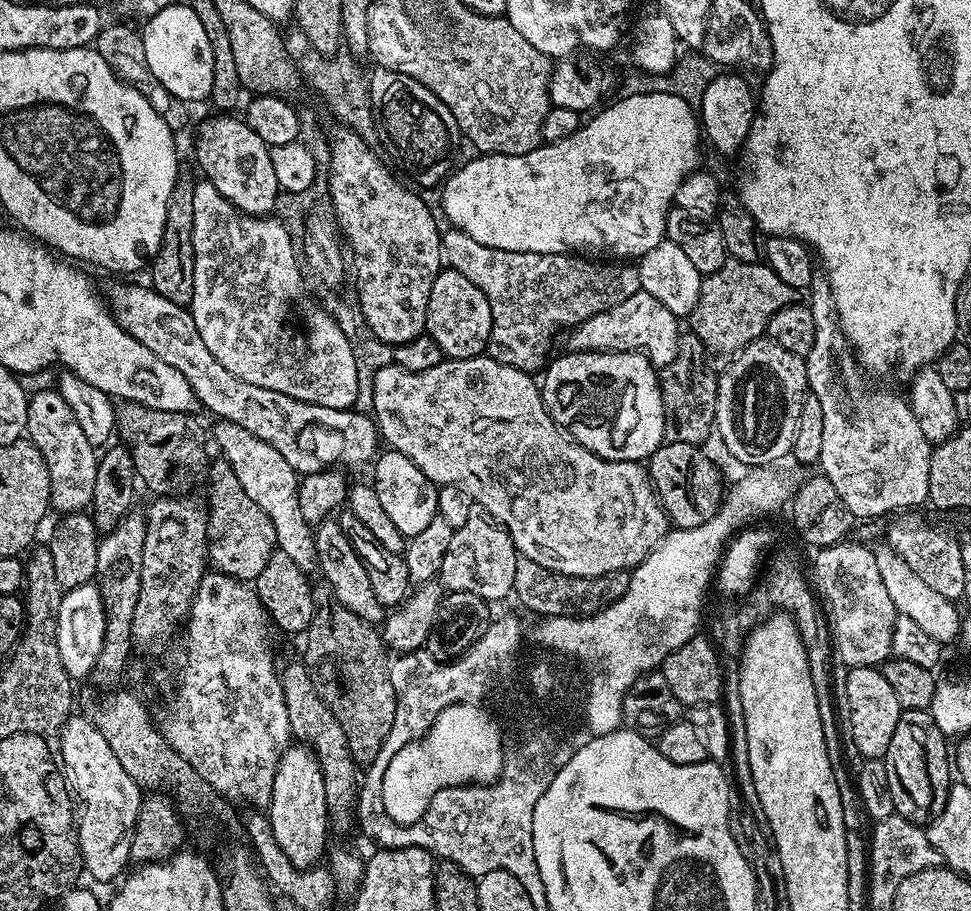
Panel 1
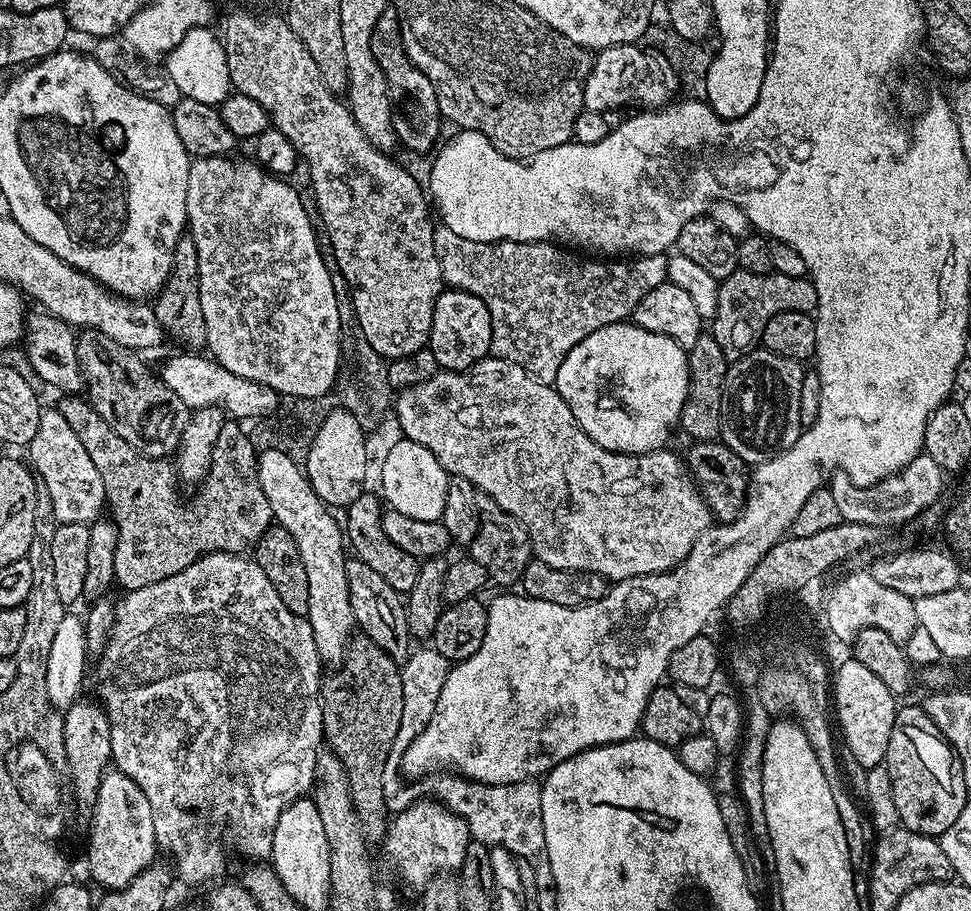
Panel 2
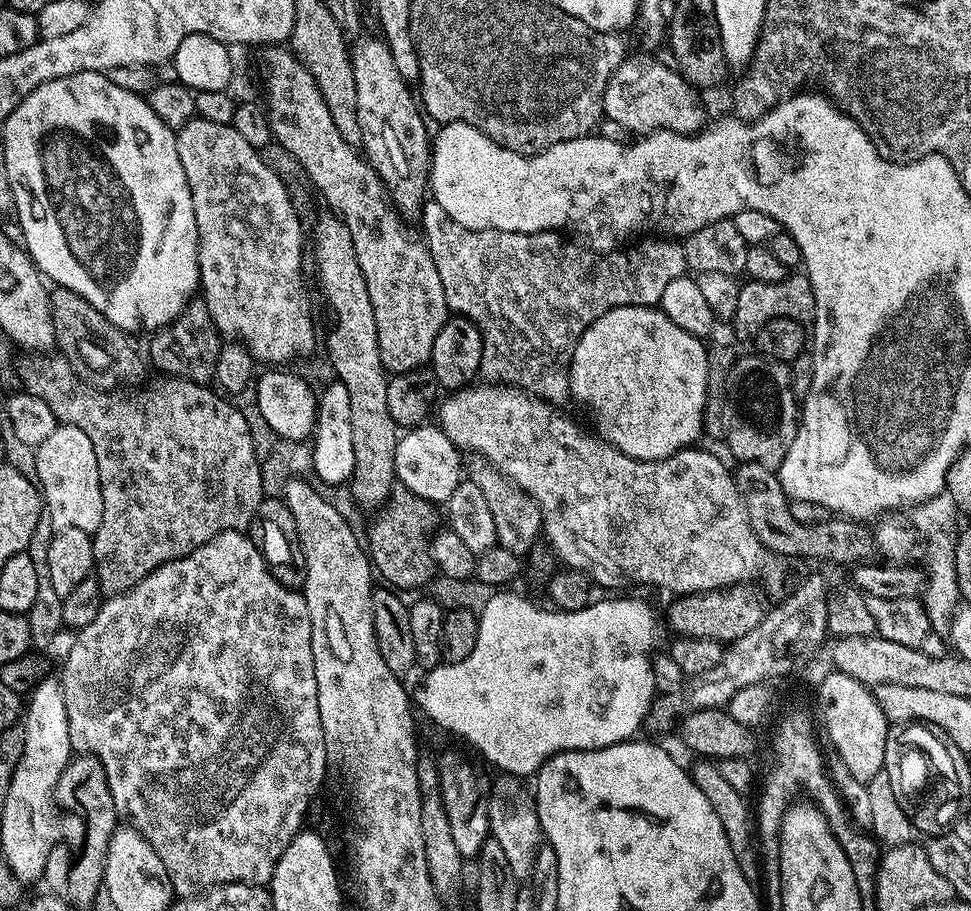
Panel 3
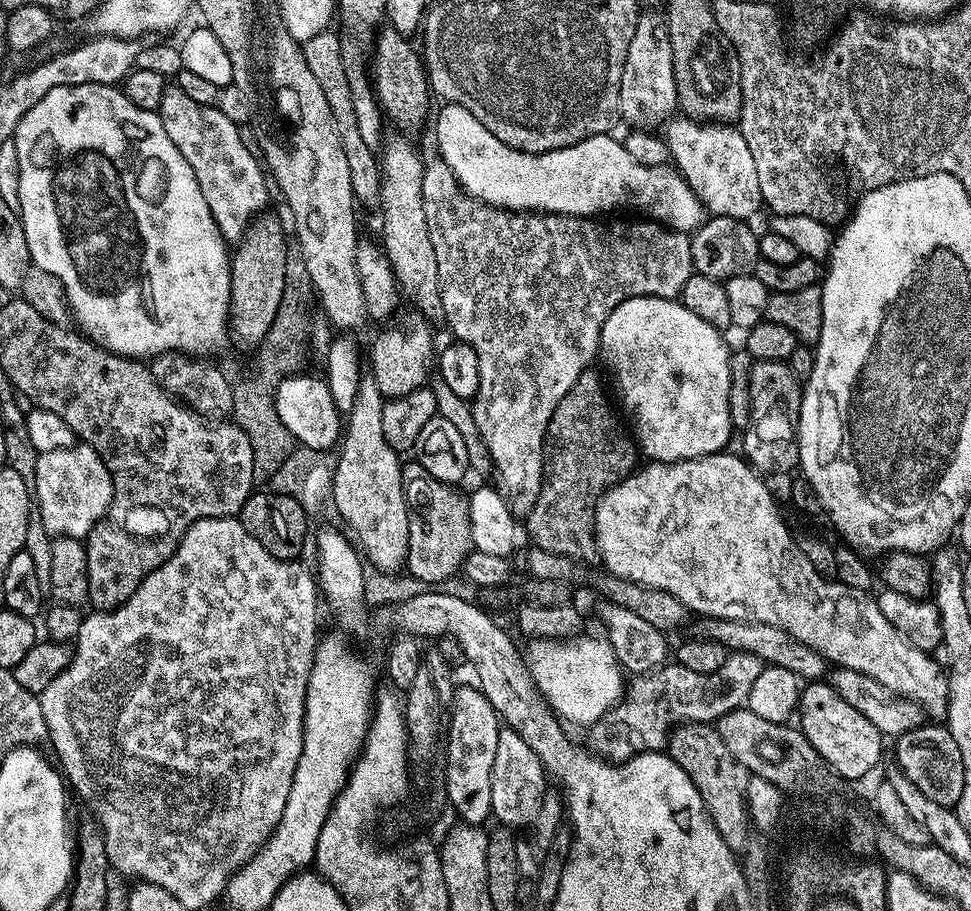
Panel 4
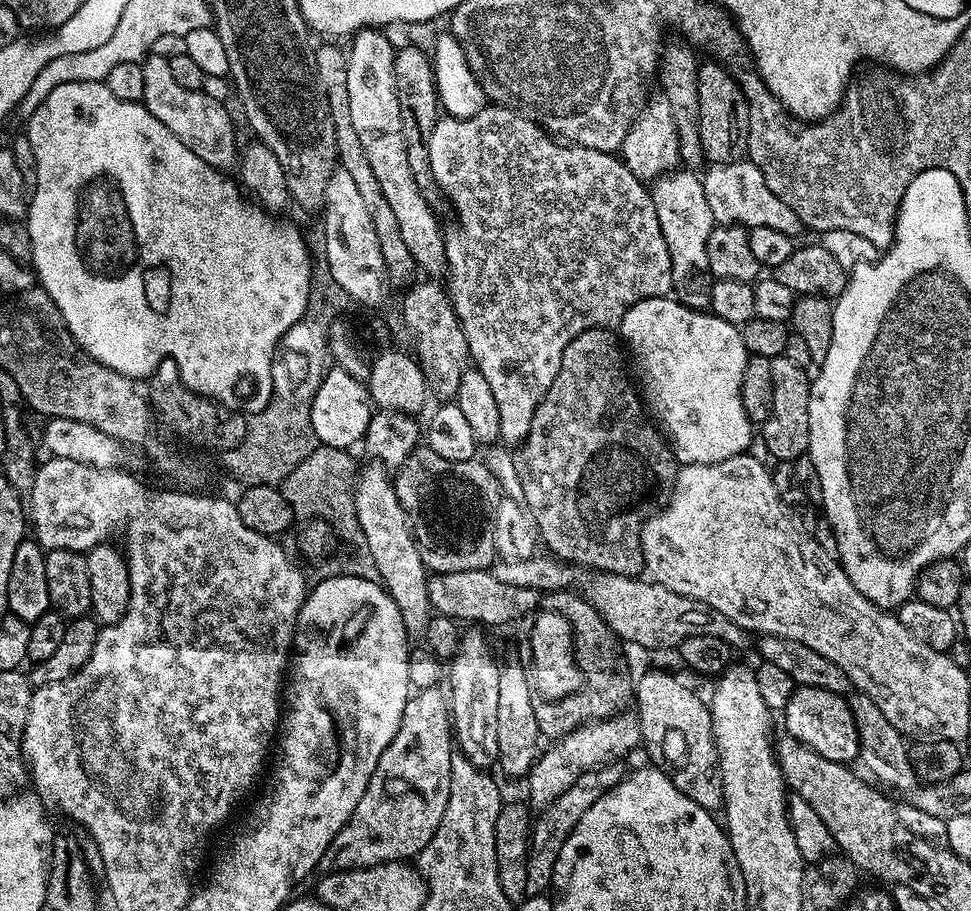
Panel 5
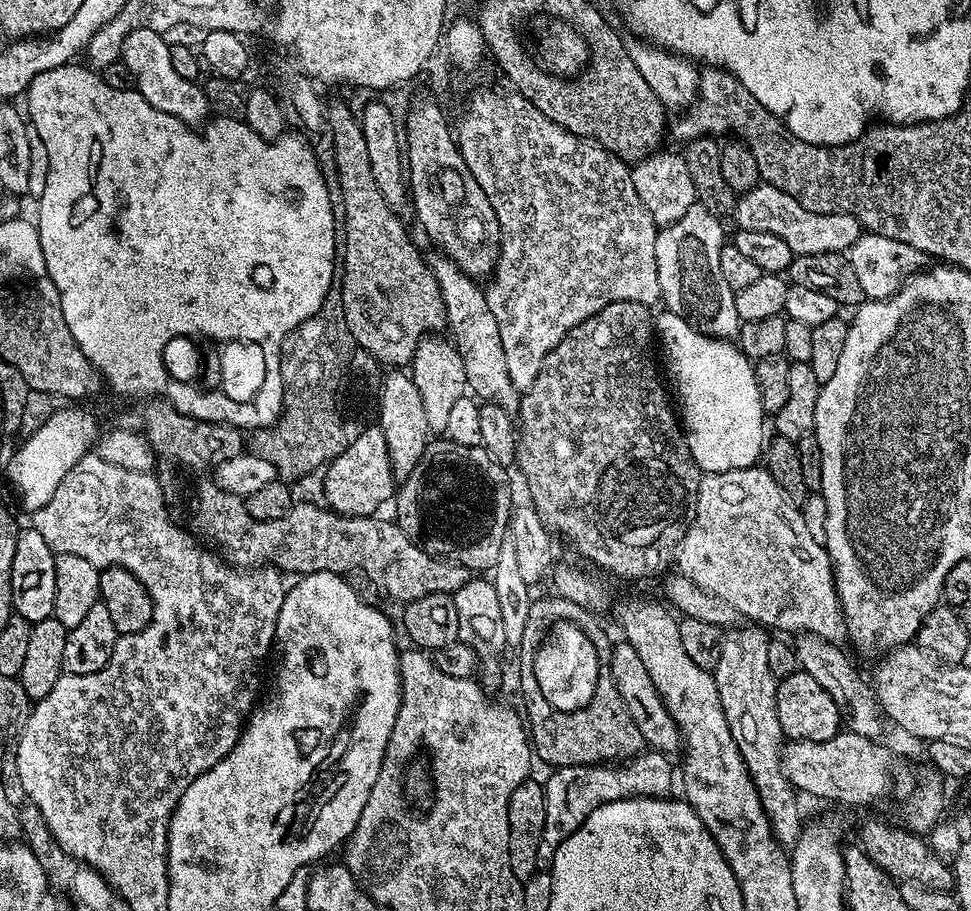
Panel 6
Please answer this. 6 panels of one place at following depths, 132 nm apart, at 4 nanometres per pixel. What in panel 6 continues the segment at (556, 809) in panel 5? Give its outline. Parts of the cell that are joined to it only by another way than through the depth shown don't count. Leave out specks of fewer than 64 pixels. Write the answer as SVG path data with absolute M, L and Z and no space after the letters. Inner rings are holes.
M645 750L635 760L627 761L627 763L620 762L615 766L611 764L579 764L555 769L551 773L553 776L549 780L543 781L548 805L546 806L546 826L542 830L542 842L538 842L540 864L551 865L558 846L562 846L562 842L566 842L566 838L570 838L570 834L574 834L574 830L578 830L578 826L582 826L582 822L586 822L586 818L590 818L590 814L594 814L594 810L598 810L598 806L619 800L667 797L671 793L668 791L672 788L672 764L668 760L671 759L665 753Z

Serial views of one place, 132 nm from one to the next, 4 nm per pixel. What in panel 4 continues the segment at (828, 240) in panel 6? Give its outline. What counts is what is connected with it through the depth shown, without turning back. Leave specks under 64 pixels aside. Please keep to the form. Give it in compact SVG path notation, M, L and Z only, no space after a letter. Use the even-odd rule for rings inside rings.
M685 116L669 119L664 127L662 138L673 165L711 215L748 220L762 208L754 154L750 154L750 146L746 146L746 138L739 127L728 122L696 121Z

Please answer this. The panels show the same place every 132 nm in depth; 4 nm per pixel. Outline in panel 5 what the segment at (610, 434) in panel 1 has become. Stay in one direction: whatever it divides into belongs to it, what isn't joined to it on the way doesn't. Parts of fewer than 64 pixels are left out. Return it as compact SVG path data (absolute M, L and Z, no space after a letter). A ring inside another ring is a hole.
M659 296L658 298L646 298L642 302L630 306L626 310L624 317L620 320L618 335L621 341L626 345L631 359L633 356L633 358L636 359L637 366L640 367L641 381L639 380L639 383L642 385L643 399L646 401L651 415L666 429L666 436L670 441L672 454L681 465L717 464L726 458L743 456L751 449L748 447L752 444L752 431L754 431L754 425L750 417L746 414L746 410L742 404L742 380L744 378L744 371L746 370L746 362L748 361L749 355L746 346L742 342L740 328L737 327L737 325L712 315L711 311L688 308L685 304L681 304L680 301L675 298Z

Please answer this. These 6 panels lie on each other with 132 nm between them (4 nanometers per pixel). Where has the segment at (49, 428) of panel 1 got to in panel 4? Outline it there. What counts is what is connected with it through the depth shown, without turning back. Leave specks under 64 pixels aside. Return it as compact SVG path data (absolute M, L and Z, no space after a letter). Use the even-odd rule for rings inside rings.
M75 442L68 449L52 450L37 458L34 500L42 526L50 537L87 537L112 501L112 479L102 458L89 444Z

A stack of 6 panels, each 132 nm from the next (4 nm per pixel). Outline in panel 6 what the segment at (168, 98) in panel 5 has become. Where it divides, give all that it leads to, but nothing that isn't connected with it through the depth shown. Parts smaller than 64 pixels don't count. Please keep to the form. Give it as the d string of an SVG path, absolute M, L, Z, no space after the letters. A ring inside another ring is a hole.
M145 28L134 30L124 39L122 59L125 66L130 70L135 91L140 92L142 98L146 98L146 102L150 102L150 106L154 106L154 110L162 110L162 114L170 114L189 126L203 125L209 119L210 109L203 87L197 81L181 78L175 72L174 66L170 63L170 47L163 40L161 33Z

